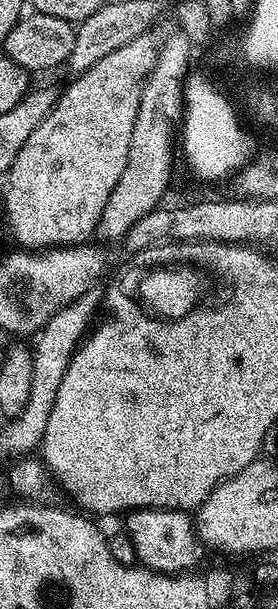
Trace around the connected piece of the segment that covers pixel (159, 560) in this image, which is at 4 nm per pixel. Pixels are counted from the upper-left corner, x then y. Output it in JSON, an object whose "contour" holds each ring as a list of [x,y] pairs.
{"contour":[[[134,510],[124,519],[129,542],[140,565],[160,574],[183,574],[198,569],[206,547],[197,536],[194,519],[183,510]]]}

